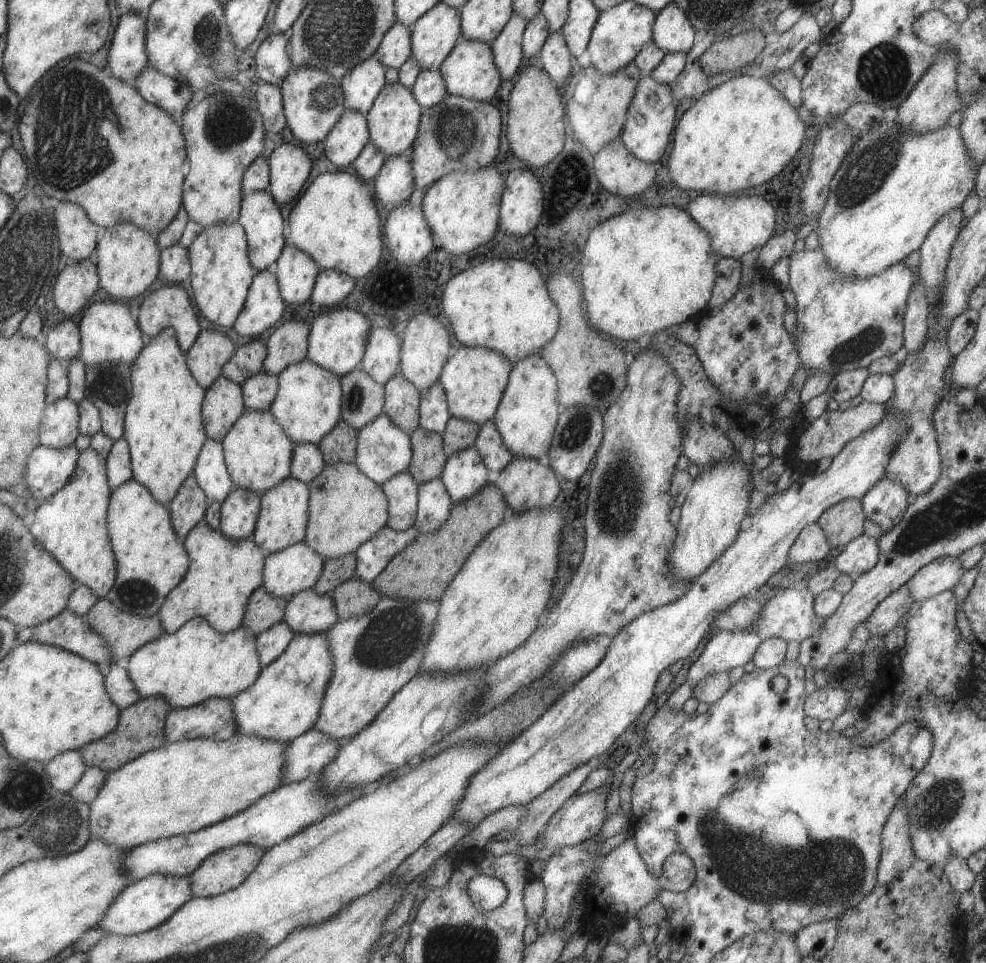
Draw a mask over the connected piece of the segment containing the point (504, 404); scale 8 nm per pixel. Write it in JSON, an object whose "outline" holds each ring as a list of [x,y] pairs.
{"outline":[[[541,353],[531,354],[513,364],[498,410],[493,418],[506,446],[514,456],[523,456],[549,464],[549,450],[563,410],[558,400],[557,378]]]}

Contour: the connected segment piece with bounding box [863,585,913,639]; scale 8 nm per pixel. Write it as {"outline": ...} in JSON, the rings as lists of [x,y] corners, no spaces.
{"outline":[[[902,585],[878,604],[863,626],[868,628],[871,636],[878,639],[884,637],[900,624],[900,618],[908,612],[912,603],[913,598],[908,585]]]}

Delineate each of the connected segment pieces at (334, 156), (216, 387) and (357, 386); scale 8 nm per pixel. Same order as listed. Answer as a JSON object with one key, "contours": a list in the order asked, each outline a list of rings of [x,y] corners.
{"contours":[[[[346,106],[321,145],[326,156],[341,169],[353,162],[368,141],[370,133],[366,115]]],[[[221,374],[205,390],[205,393],[207,395],[202,403],[202,416],[207,438],[222,443],[226,433],[234,426],[234,423],[246,409],[242,387]]],[[[356,368],[341,376],[341,420],[359,431],[383,413],[385,385],[376,382],[364,369]]]]}

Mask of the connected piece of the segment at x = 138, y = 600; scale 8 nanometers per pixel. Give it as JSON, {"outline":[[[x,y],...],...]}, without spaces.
{"outline":[[[132,478],[113,489],[107,525],[117,560],[117,577],[105,598],[118,610],[131,615],[158,615],[168,593],[183,581],[189,569],[185,544],[172,526],[168,507],[159,503],[143,484]]]}

